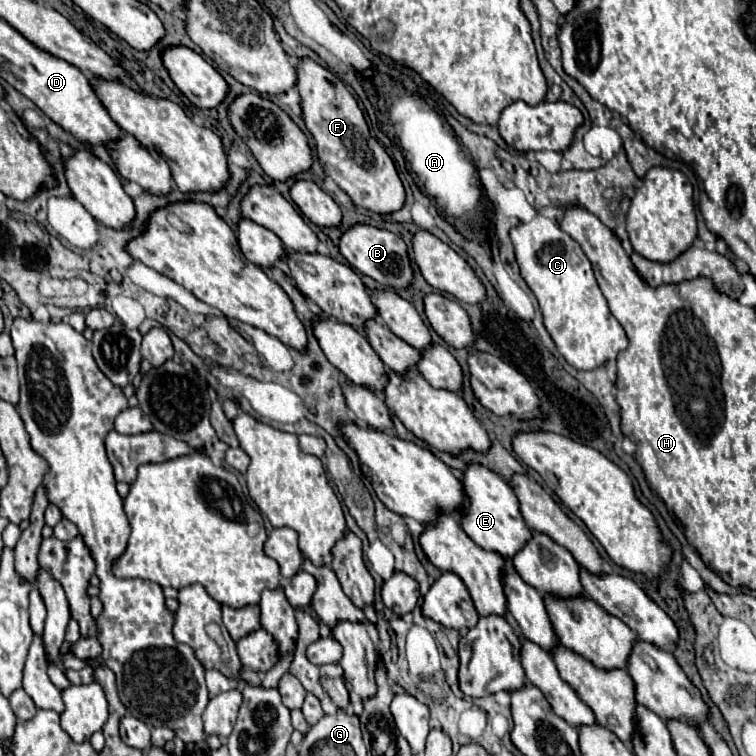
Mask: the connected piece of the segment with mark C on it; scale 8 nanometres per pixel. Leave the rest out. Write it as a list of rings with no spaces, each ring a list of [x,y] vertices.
[[[536,214],[528,224],[520,224],[510,230],[520,274],[528,288],[534,292],[544,316],[544,324],[570,366],[576,370],[594,370],[608,360],[614,360],[618,352],[628,346],[628,338],[620,322],[612,316],[602,290],[596,284],[592,264],[556,220]]]

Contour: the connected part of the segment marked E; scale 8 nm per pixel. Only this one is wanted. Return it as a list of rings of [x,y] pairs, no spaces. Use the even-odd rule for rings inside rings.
[[[468,464],[460,482],[464,490],[464,506],[458,510],[456,518],[464,532],[484,550],[492,550],[512,558],[532,534],[530,528],[524,524],[524,518],[518,510],[518,498],[510,484],[496,472],[480,464]]]

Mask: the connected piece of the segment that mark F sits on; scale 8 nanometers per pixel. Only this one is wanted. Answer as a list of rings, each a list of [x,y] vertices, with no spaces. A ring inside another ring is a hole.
[[[308,56],[298,58],[296,74],[296,90],[300,94],[302,118],[316,142],[316,154],[324,172],[352,198],[356,206],[378,214],[400,210],[406,194],[394,162],[386,154],[386,150],[370,136],[364,114],[358,108],[354,96],[342,84],[342,80]]]

